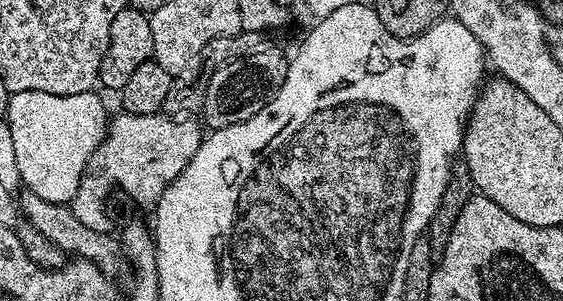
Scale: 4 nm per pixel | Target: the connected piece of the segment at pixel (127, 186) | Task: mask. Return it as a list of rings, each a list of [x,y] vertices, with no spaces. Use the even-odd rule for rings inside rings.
[[[118,111],[115,117],[113,114],[106,127],[106,138],[88,159],[80,187],[68,203],[72,215],[91,231],[110,233],[112,227],[106,200],[113,189],[119,189],[128,200],[138,205],[157,205],[166,188],[176,180],[180,171],[184,171],[184,167],[188,167],[192,155],[196,155],[202,146],[203,136],[203,126],[194,119],[179,119],[161,112],[136,115]]]

